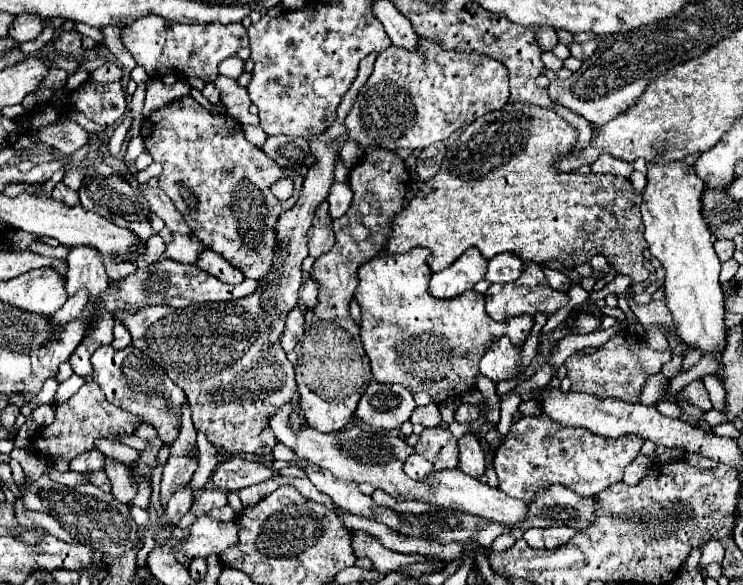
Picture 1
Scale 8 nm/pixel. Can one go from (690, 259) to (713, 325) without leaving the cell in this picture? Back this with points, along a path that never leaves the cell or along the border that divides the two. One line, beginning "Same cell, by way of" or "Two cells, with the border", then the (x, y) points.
Same cell, by way of (699, 292)

